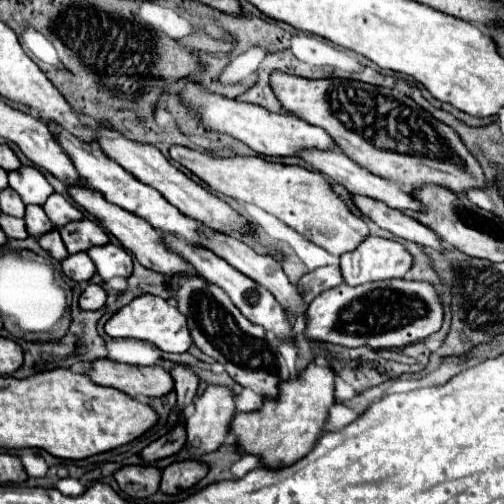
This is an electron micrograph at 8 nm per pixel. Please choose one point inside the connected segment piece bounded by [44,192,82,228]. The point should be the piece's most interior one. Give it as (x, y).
(60, 211)

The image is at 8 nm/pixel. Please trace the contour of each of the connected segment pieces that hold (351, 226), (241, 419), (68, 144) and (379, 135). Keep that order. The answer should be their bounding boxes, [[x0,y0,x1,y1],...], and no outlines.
[[170,146,368,256],[230,360,336,468],[48,122,202,246],[270,70,484,194]]

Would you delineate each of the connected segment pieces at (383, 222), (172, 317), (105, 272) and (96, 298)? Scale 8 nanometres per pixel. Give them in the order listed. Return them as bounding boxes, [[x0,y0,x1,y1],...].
[[352,194,442,250],[104,294,192,352],[88,244,132,282],[78,284,106,310]]

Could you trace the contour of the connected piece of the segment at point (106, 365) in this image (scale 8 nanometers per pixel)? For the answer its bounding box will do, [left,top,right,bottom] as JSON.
[86,358,174,398]

